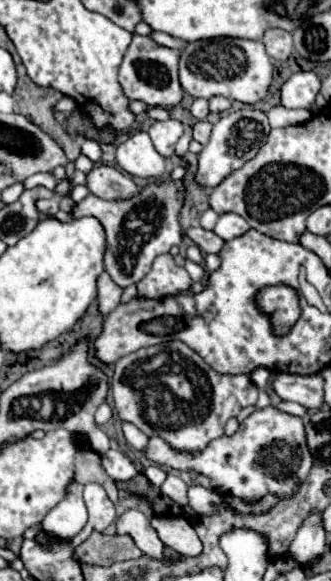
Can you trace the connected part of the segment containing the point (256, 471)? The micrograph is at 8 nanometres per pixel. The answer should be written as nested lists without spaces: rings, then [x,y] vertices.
[[[273,405],[255,411],[239,425],[239,429],[233,435],[221,435],[213,439],[199,453],[177,451],[161,437],[149,437],[143,455],[157,465],[201,473],[209,477],[213,489],[217,489],[223,495],[239,497],[245,503],[255,503],[263,499],[267,493],[273,493],[279,499],[293,497],[297,487],[307,479],[313,467],[313,457],[305,439],[303,419],[279,411]]]

